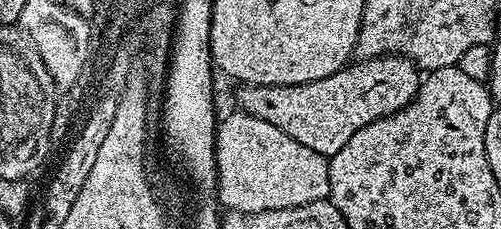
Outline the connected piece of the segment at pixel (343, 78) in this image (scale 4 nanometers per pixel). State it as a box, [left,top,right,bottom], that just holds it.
[237,55,420,158]

